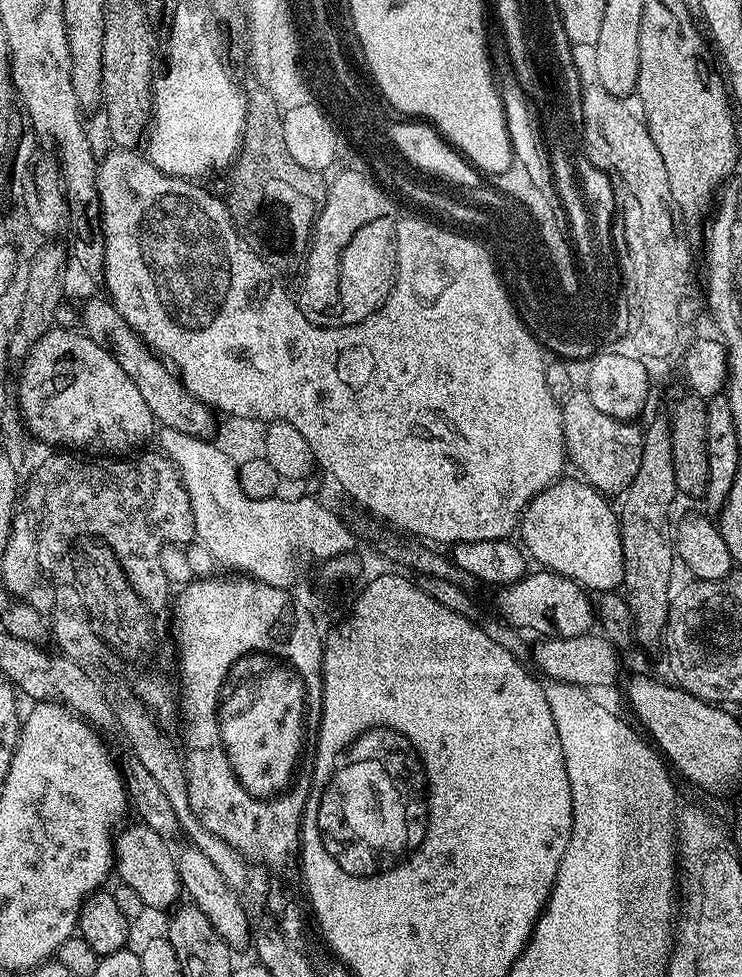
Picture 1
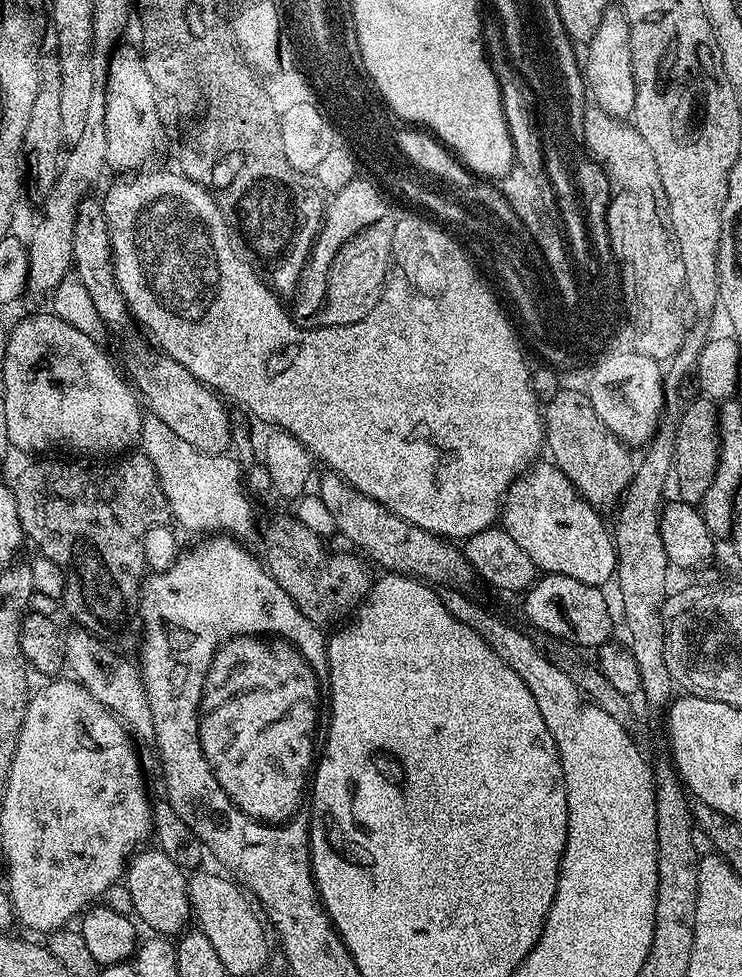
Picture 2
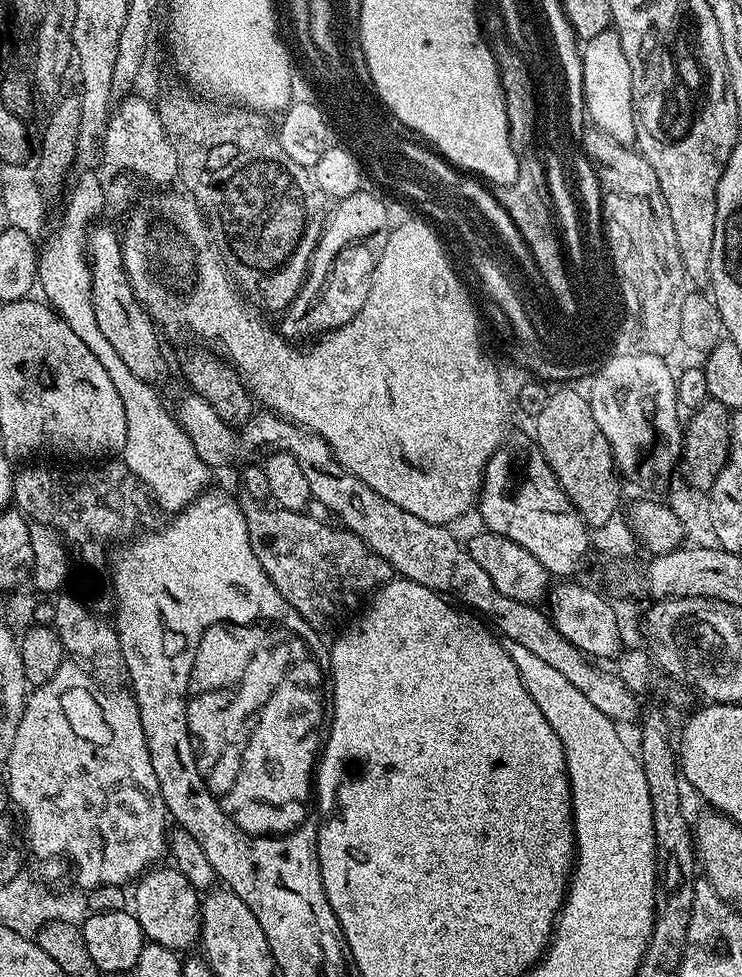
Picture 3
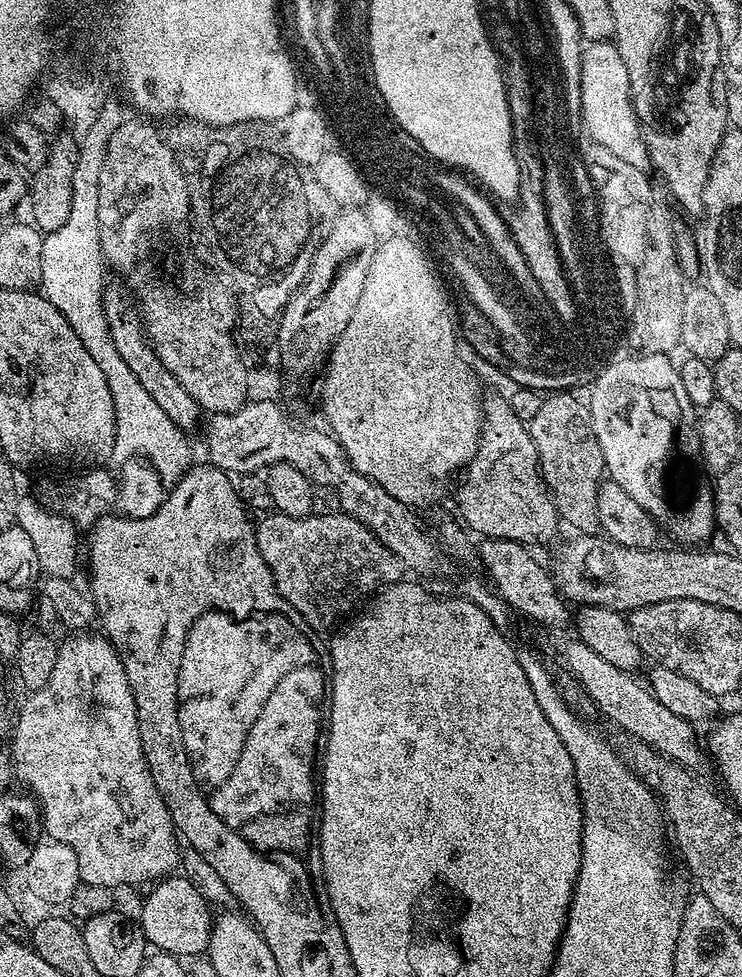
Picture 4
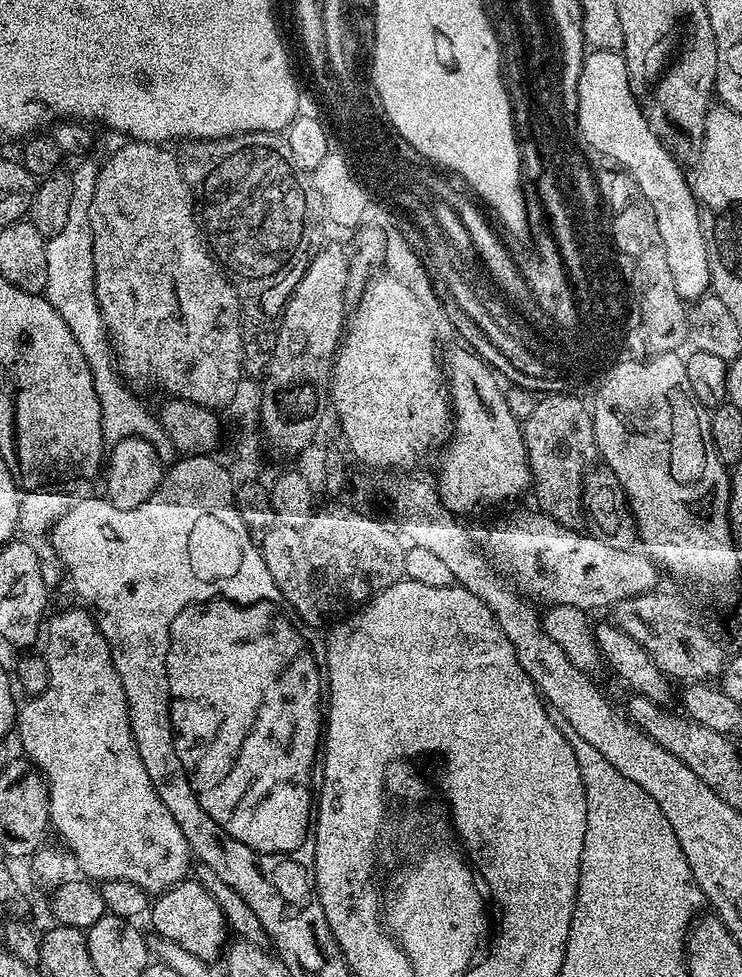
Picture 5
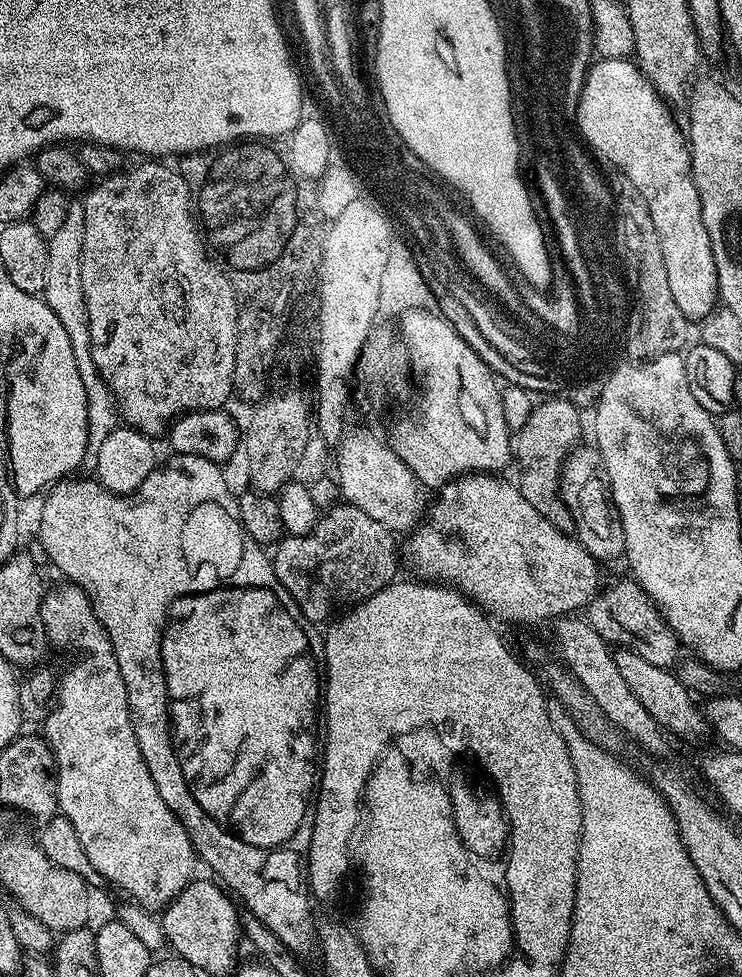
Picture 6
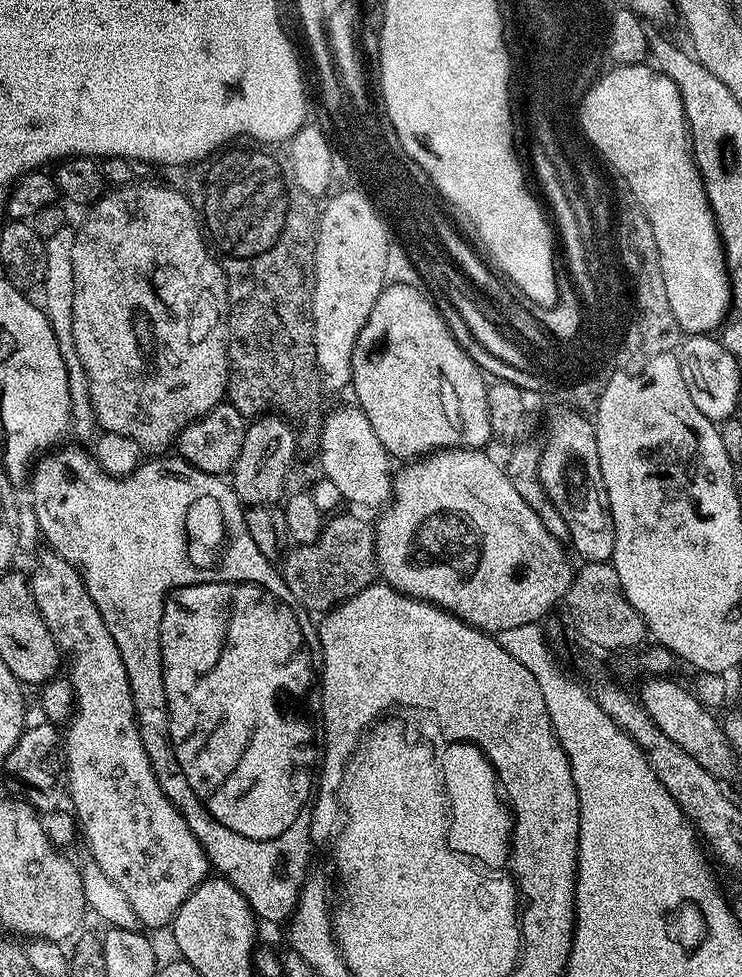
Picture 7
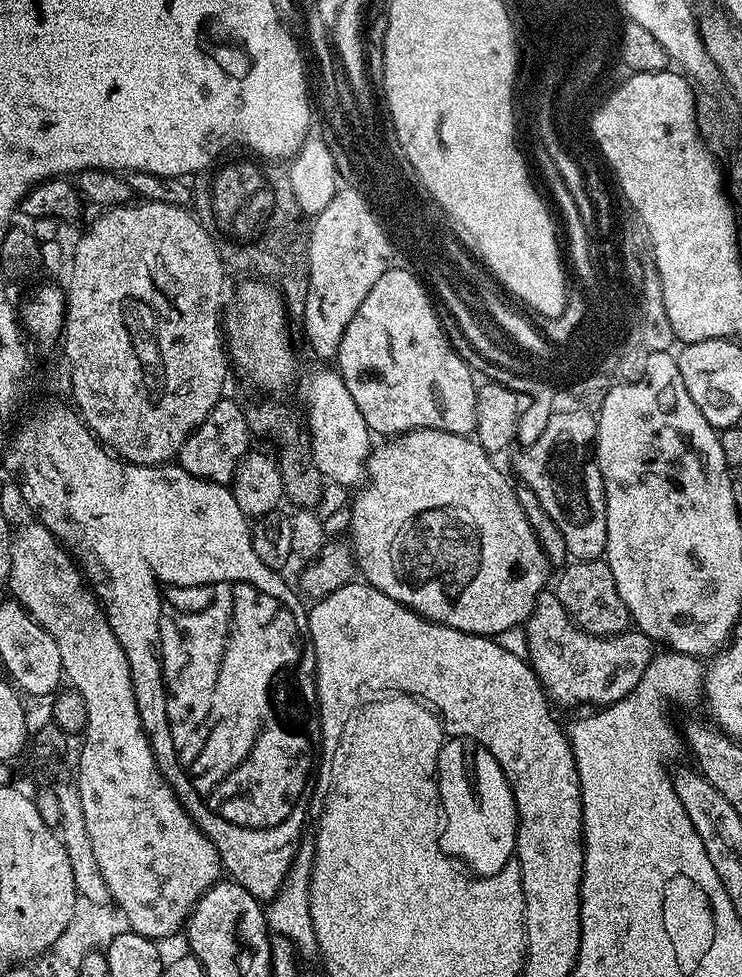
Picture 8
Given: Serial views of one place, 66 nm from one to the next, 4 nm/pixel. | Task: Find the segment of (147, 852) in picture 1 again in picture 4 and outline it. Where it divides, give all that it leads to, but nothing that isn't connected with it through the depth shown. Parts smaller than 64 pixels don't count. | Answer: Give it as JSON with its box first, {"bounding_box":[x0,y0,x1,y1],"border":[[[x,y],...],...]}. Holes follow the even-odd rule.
{"bounding_box":[138,874,214,958],"border":[[[183,874],[169,875],[153,883],[147,892],[148,897],[140,908],[138,919],[138,927],[145,941],[153,949],[168,952],[177,958],[193,958],[207,953],[214,912],[187,878]]]}

